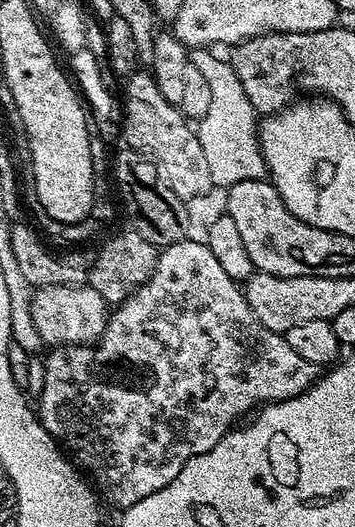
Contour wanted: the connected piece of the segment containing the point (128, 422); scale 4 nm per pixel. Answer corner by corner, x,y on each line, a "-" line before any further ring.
193,239
177,241
165,246
159,252
158,262
151,277
134,290
130,297
113,306
112,312
107,316
104,331
97,341
88,345
54,347
47,353
50,354
47,355
46,366
42,369
42,390
38,393
38,405
36,401
38,419
54,436
54,440
58,442
59,446
68,451
69,456
89,474
97,492
104,498
105,504
107,506
115,505
115,510
118,511
132,507
136,503
140,503
140,499
168,487
168,483
172,483
172,479
176,479
176,475
180,475
180,471
184,467
184,463
188,463
188,459
192,459
196,455
204,455
204,451
212,451
212,447
216,447
216,443
220,443
222,436
230,432
232,426
237,422
234,421
237,417
244,416
249,409
257,410
259,407
265,406
271,399
281,398
291,391
309,389
320,376
319,366
308,363
308,359
300,359
300,355
296,355
296,351
292,351
292,347
288,347
283,334
266,329
264,323
260,323
260,319
256,319
254,309
248,303
243,286
224,272
224,267
220,267
216,255
212,255
212,251
205,243
201,240
193,241

